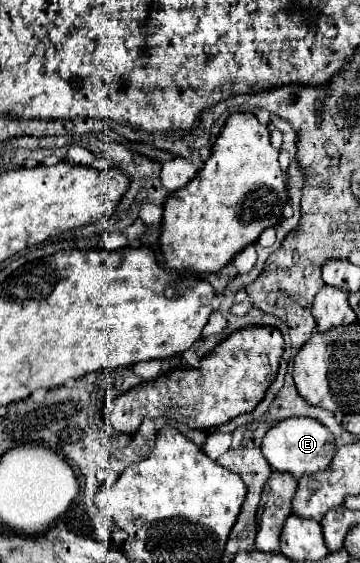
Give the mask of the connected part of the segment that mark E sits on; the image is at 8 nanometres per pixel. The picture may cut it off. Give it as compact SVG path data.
M291 417L291 419L283 419L279 423L275 423L263 437L261 443L261 451L267 459L267 463L271 465L273 471L287 471L291 475L295 475L297 479L301 475L311 475L317 473L325 467L329 467L333 455L335 455L335 437L331 435L331 431L327 431L327 427L323 427L323 423L319 423L317 419L311 417Z

